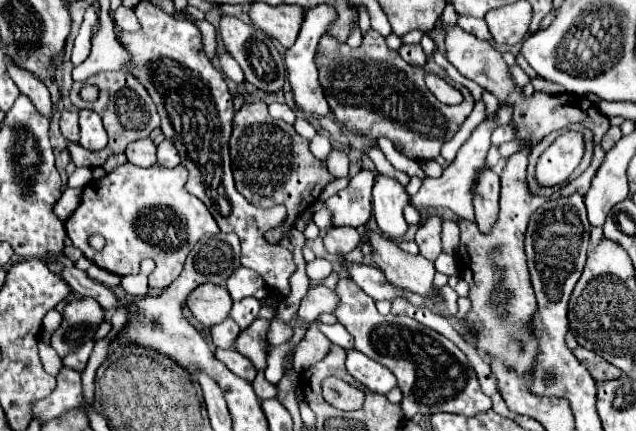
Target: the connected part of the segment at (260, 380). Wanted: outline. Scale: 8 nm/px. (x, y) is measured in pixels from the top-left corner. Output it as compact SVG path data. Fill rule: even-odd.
M261 371L257 373L257 377L253 381L253 389L255 389L255 393L257 393L259 399L267 399L267 397L275 397L277 395L277 387L271 385Z

